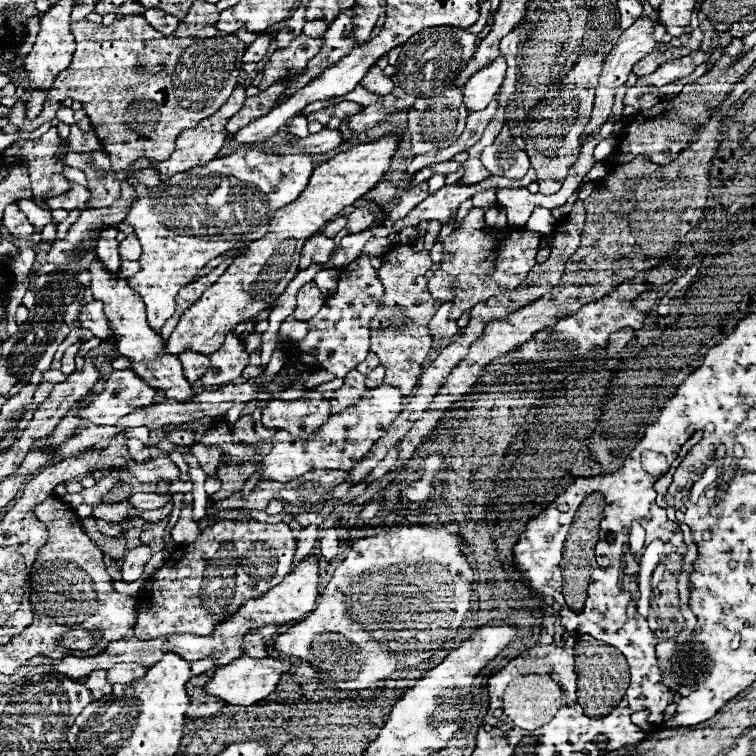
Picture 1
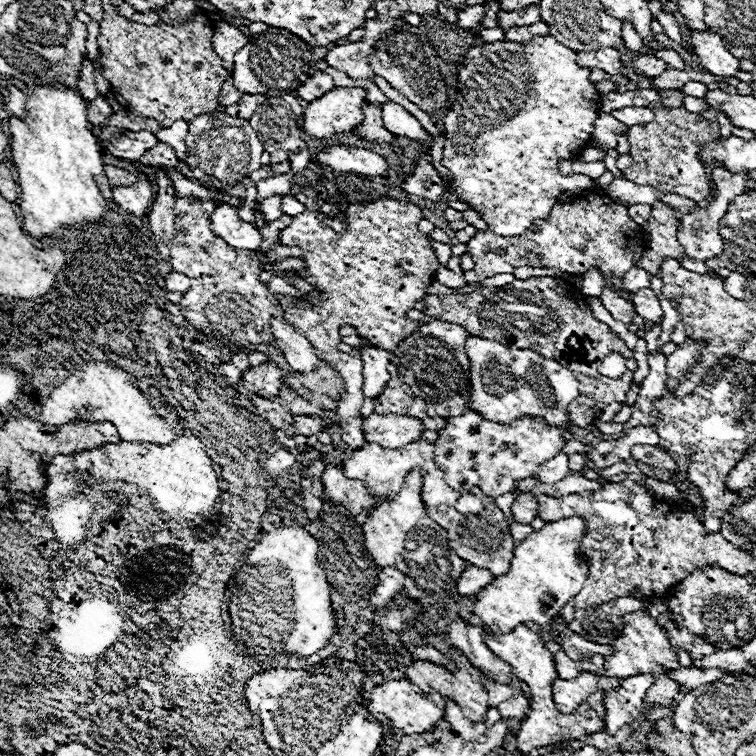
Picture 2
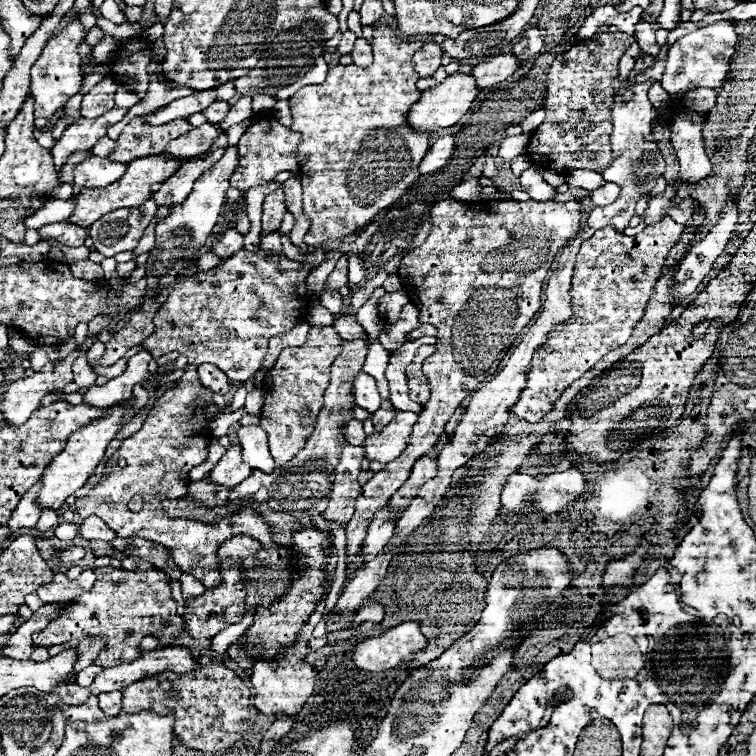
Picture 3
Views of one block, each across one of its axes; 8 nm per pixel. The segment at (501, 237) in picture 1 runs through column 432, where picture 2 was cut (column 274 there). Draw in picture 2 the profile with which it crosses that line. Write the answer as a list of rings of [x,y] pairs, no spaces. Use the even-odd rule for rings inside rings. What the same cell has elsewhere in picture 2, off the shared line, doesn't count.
[[[378,198],[368,204],[350,204],[346,210],[348,228],[342,234],[324,226],[308,210],[294,216],[292,224],[280,232],[280,242],[284,246],[298,246],[302,250],[306,272],[288,270],[278,274],[268,282],[268,288],[276,298],[284,298],[284,320],[312,342],[318,358],[338,370],[346,392],[336,400],[336,414],[344,432],[342,440],[350,450],[358,450],[366,442],[364,432],[360,430],[360,408],[364,402],[362,358],[358,346],[352,354],[338,350],[338,344],[342,342],[340,328],[352,326],[370,346],[382,346],[382,350],[388,352],[394,352],[398,342],[420,328],[420,322],[410,320],[406,312],[414,310],[414,304],[426,296],[426,290],[440,268],[430,246],[430,236],[418,230],[420,218],[420,208],[410,202]],[[290,276],[306,280],[314,286],[314,292],[294,288]],[[302,298],[308,298],[308,304],[294,304]]]

